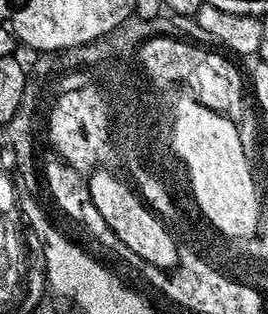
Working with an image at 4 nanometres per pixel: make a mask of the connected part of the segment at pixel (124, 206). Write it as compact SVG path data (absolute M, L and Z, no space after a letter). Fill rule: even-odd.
M103 168L89 175L89 191L92 202L100 211L100 216L104 217L108 226L116 232L116 236L123 241L124 245L140 256L145 265L165 270L172 269L178 263L178 247L173 236L156 213L137 194L137 191L129 183L124 184L119 178L121 177L117 173Z

